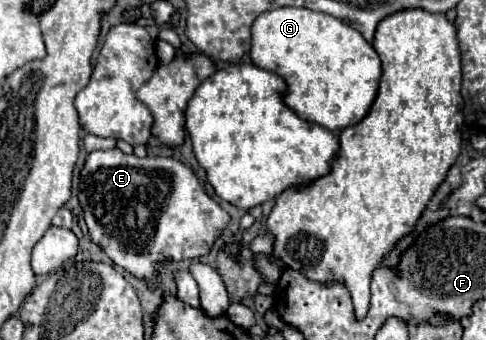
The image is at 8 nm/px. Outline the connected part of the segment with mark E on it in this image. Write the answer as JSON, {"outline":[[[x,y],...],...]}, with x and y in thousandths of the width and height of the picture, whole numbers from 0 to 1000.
{"outline":[[[239,435],[193,441],[181,453],[177,482],[165,506],[160,582],[189,712],[206,718],[214,741],[230,759],[230,771],[247,788],[263,794],[284,818],[309,824],[309,841],[317,841],[321,771],[333,771],[337,759],[399,765],[420,753],[473,647],[473,635],[420,565],[420,547],[399,518],[395,494],[387,494],[383,482],[333,459],[284,465],[276,453],[255,453]]]}

